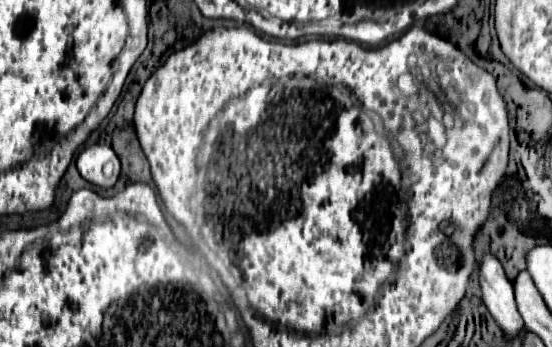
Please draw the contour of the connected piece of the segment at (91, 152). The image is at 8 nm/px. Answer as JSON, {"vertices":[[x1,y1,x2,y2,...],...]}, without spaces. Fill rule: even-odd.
{"vertices":[[95,142,91,146,87,146,79,158,77,158,77,168,81,172,81,176,95,184,95,186,101,186,101,188,111,188,115,182,117,182,117,176,119,176,119,158,117,154,113,152,113,148,109,144,103,144,103,142],[107,162,113,162,115,170,111,174,111,178,107,178,103,174,103,166]]}

